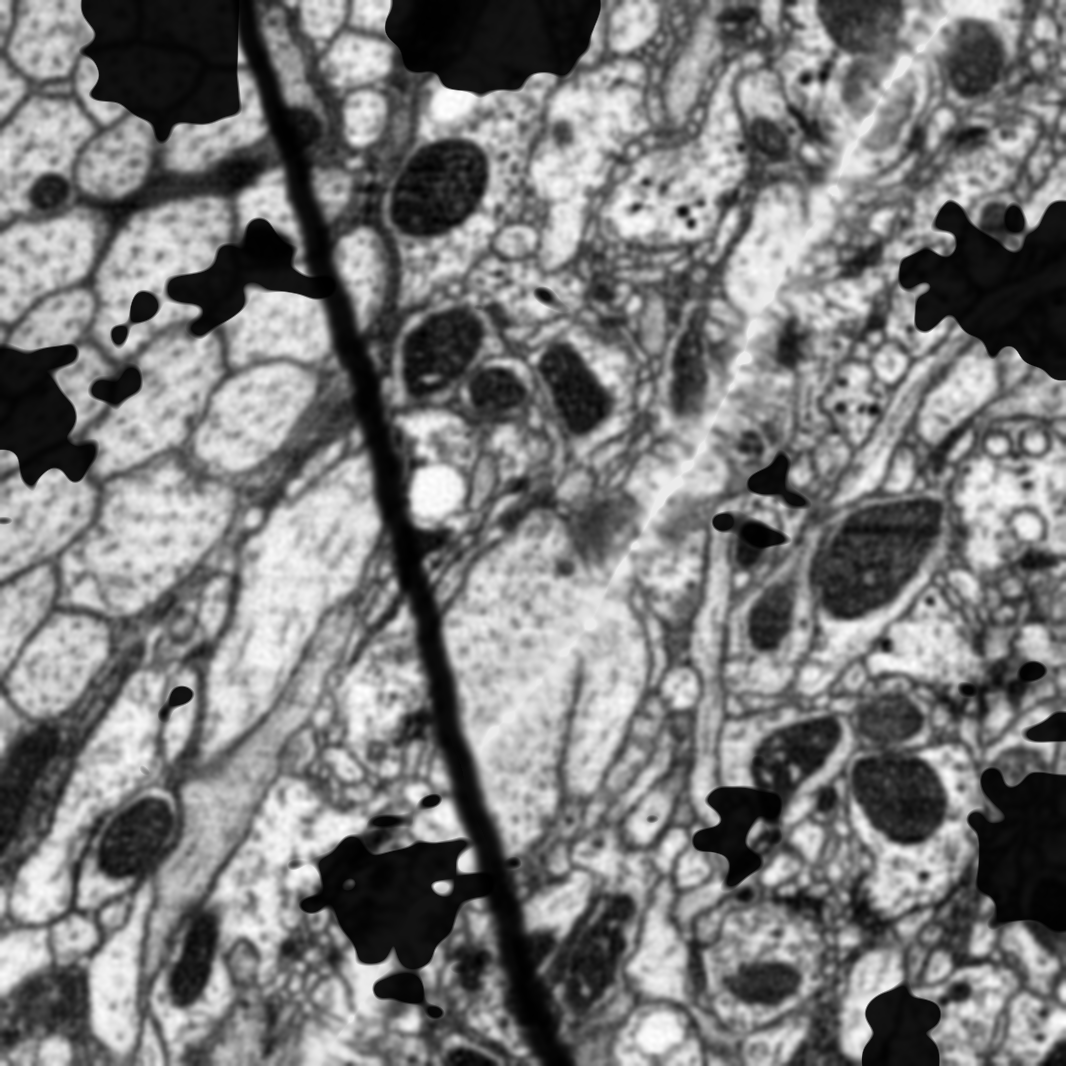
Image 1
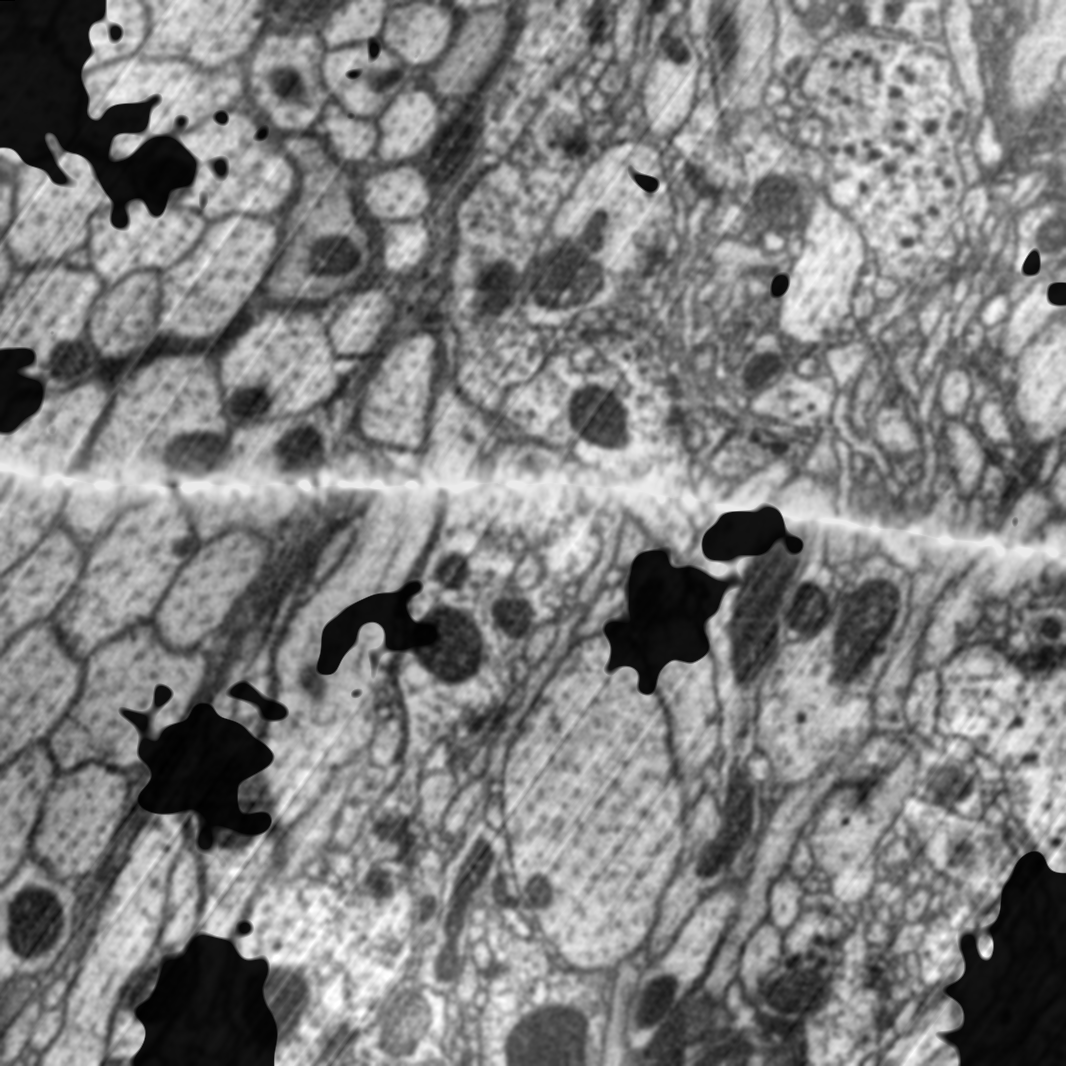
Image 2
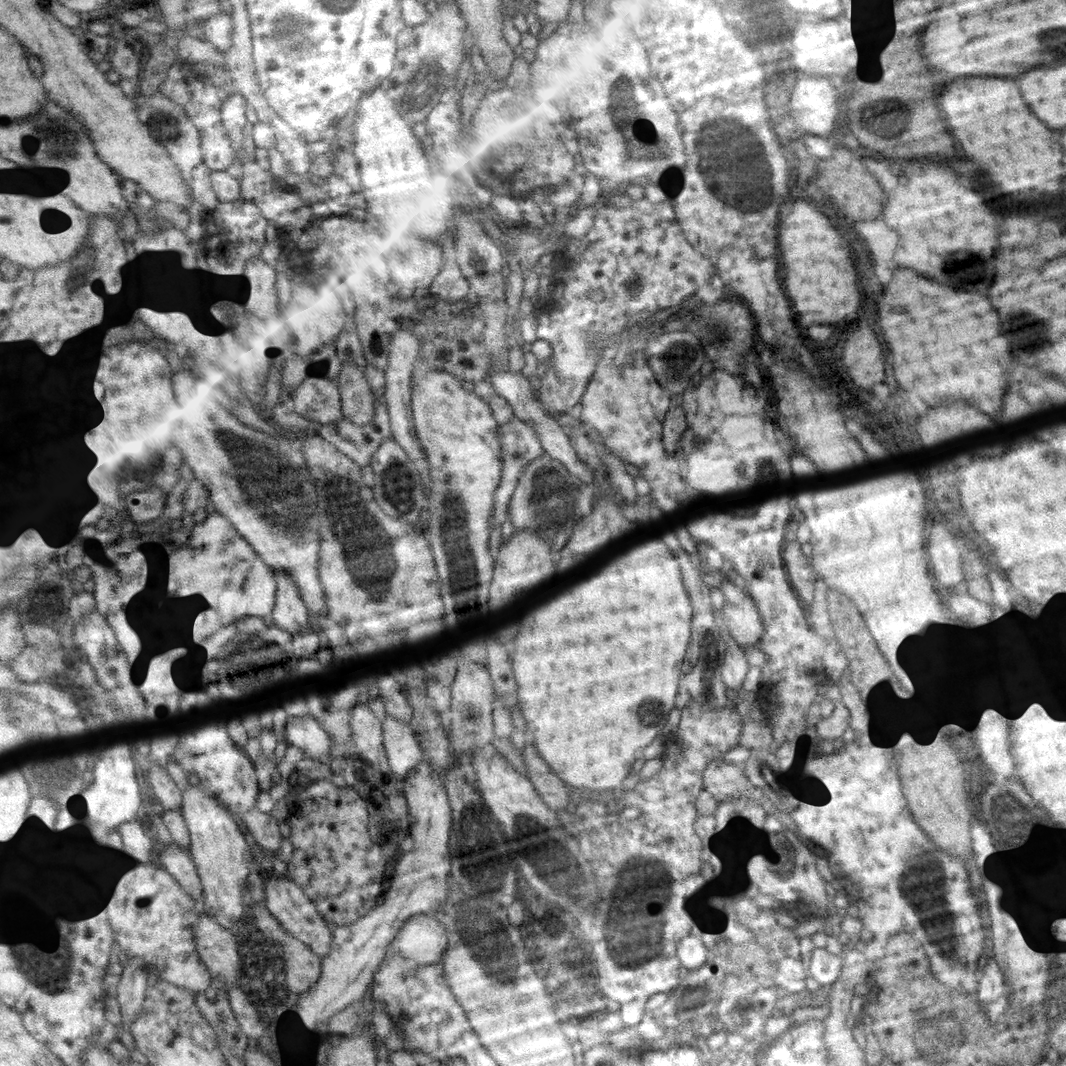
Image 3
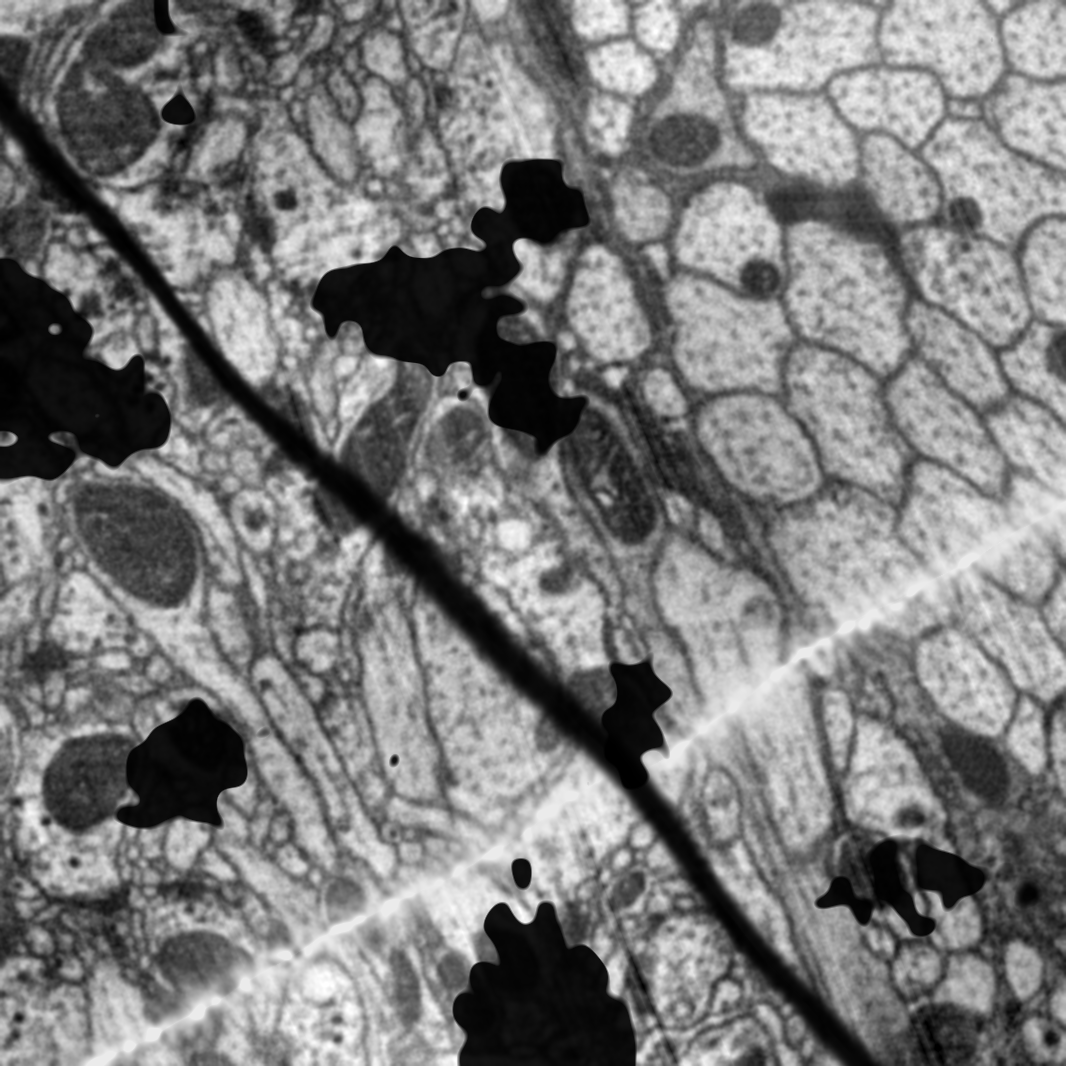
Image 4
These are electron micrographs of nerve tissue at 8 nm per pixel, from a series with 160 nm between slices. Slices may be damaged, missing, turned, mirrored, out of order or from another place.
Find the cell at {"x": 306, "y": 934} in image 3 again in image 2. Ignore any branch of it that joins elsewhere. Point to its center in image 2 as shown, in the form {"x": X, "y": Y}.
{"x": 935, "y": 1026}

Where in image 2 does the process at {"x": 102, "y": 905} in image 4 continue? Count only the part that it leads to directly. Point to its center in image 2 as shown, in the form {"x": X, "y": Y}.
{"x": 979, "y": 860}

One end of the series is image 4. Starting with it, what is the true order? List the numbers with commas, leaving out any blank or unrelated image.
4, 1, 3, 2

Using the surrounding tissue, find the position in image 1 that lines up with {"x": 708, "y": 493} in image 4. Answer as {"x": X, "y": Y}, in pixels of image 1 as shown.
{"x": 315, "y": 446}

